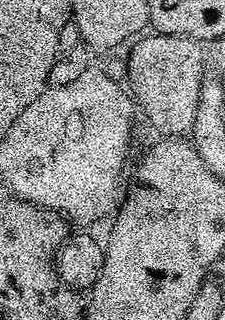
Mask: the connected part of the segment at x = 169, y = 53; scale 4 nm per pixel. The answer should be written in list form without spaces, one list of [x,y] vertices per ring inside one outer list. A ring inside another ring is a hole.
[[[149,34],[138,39],[132,48],[128,87],[140,115],[142,112],[149,119],[158,137],[188,137],[195,126],[195,113],[199,111],[199,93],[207,79],[204,47],[191,38]]]

